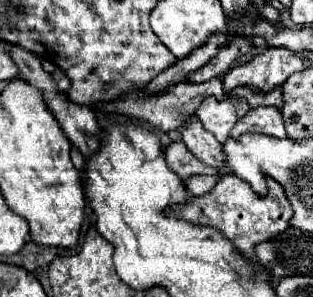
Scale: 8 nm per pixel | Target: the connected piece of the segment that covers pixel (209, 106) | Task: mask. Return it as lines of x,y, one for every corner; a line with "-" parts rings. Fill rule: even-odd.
208,96
196,110
198,120
202,126
212,132
222,144
230,138
232,126
250,110
246,98
228,98
228,100
216,100
214,96

